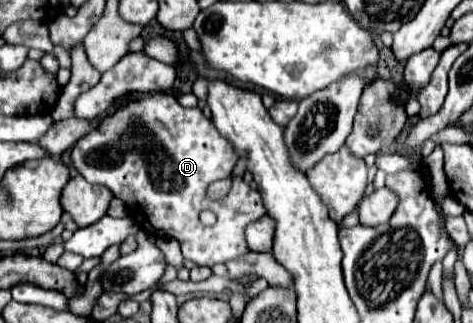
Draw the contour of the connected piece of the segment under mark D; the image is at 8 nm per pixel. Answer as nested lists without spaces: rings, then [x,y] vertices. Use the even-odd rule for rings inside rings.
[[[170,94],[142,96],[140,100],[116,110],[114,114],[104,118],[100,128],[80,138],[70,152],[72,166],[80,176],[84,176],[90,184],[106,186],[116,198],[126,202],[130,218],[150,236],[170,236],[178,240],[184,258],[192,260],[198,266],[226,264],[228,260],[250,252],[244,238],[244,228],[266,214],[260,194],[250,190],[242,176],[234,176],[238,158],[240,156],[236,154],[234,146],[218,134],[214,124],[204,118],[200,108],[184,108]],[[220,178],[234,178],[234,188],[226,198],[212,202],[206,198],[206,188],[210,182]],[[202,210],[212,210],[216,214],[218,222],[212,228],[202,226],[198,218]]]

